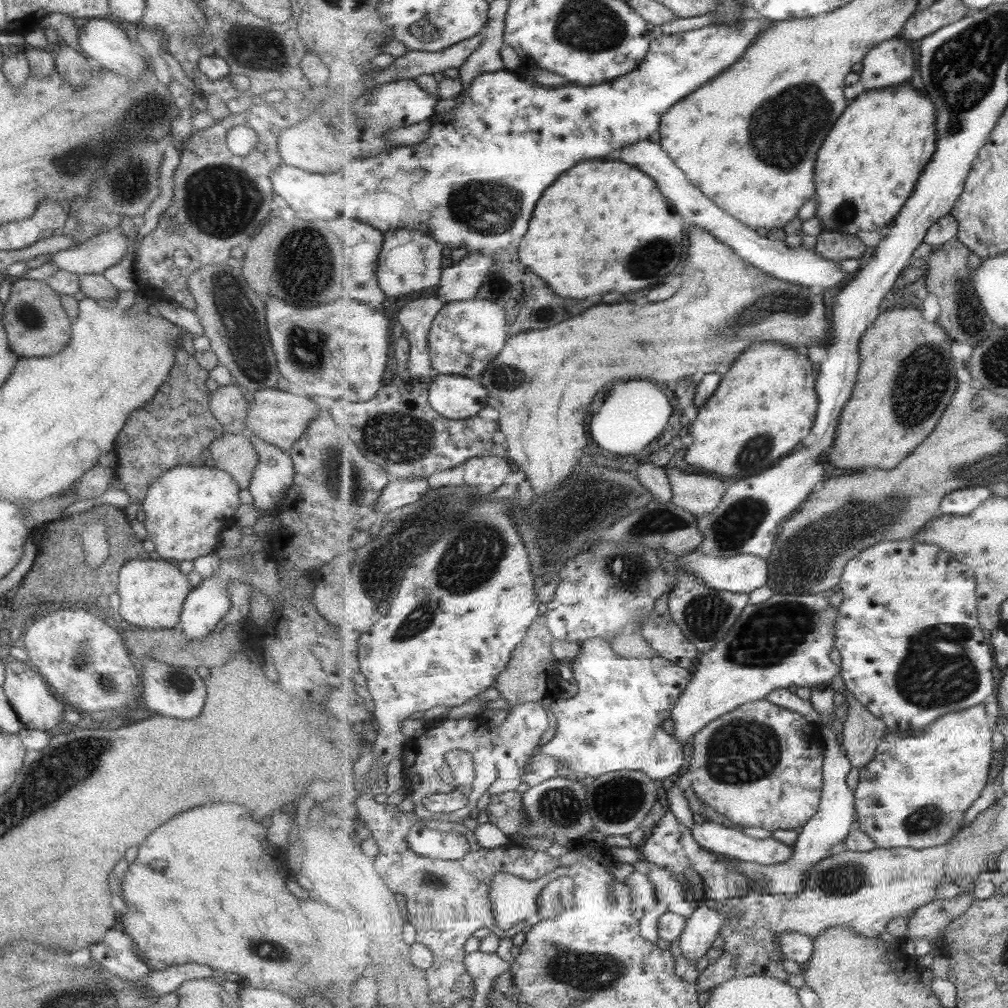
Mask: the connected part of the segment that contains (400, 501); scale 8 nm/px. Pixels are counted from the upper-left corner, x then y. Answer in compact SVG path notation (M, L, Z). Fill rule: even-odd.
M391 478L388 486L381 493L377 504L378 510L381 513L391 515L391 512L398 511L408 504L417 502L429 490L431 488L426 478L409 478L405 480Z

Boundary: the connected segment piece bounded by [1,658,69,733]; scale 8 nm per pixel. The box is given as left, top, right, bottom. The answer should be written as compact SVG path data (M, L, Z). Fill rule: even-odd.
M10 658L3 664L3 672L5 678L1 685L3 695L9 701L23 727L55 732L57 724L63 722L64 710L67 710L69 706L53 694L48 684L45 683L45 679L28 662Z

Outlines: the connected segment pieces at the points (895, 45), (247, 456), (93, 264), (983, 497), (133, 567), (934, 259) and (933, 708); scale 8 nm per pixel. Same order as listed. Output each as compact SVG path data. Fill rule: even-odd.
M900 37L878 44L868 52L863 64L860 81L853 85L857 94L911 82L915 60L913 50Z
M223 432L219 438L211 441L210 457L215 468L231 475L239 490L249 487L259 457L248 435Z
M117 227L103 231L79 247L53 253L51 263L59 270L81 274L102 274L104 270L121 262L129 242Z
M983 486L952 492L944 498L940 508L941 515L957 515L959 518L968 516L993 495L995 494L989 487Z
M152 556L149 559L135 557L124 561L118 570L116 593L120 598L117 612L113 619L124 626L144 629L172 629L180 622L183 599L190 591L188 575L184 575L174 562Z
M958 238L932 251L925 263L928 270L928 290L935 294L941 311L937 322L947 330L949 338L955 342L977 348L989 338L997 328L996 322L989 316L980 296L976 292L975 271L969 265L972 251Z
M915 536L905 540L883 541L875 544L873 548L864 550L846 564L839 587L843 594L843 601L838 607L840 613L836 624L836 648L842 658L840 665L842 681L846 689L862 706L865 706L869 712L885 722L889 731L899 731L902 734L914 733L916 730L909 730L909 728L921 730L929 727L945 714L963 712L966 709L976 707L979 703L995 698L998 688L998 669L995 656L993 657L991 649L985 642L987 632L980 625L976 573L955 554L936 544L919 542Z

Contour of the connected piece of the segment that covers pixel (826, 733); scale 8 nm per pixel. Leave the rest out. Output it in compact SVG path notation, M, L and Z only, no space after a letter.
M825 685L817 686L817 689L810 690L810 692L810 701L813 703L813 708L823 718L820 725L825 745L824 789L819 812L803 827L802 833L794 844L792 857L784 863L765 866L759 863L730 859L736 869L751 877L755 884L760 884L761 888L765 888L769 892L778 892L779 895L797 896L801 894L806 888L805 882L808 878L808 872L823 859L833 855L834 848L837 848L838 844L845 844L850 836L851 828L855 824L856 793L855 790L851 790L847 786L847 774L851 772L853 765L847 757L843 740L839 742L837 732L831 730L829 726L832 722L831 714L835 713L835 692L831 687L825 688Z

